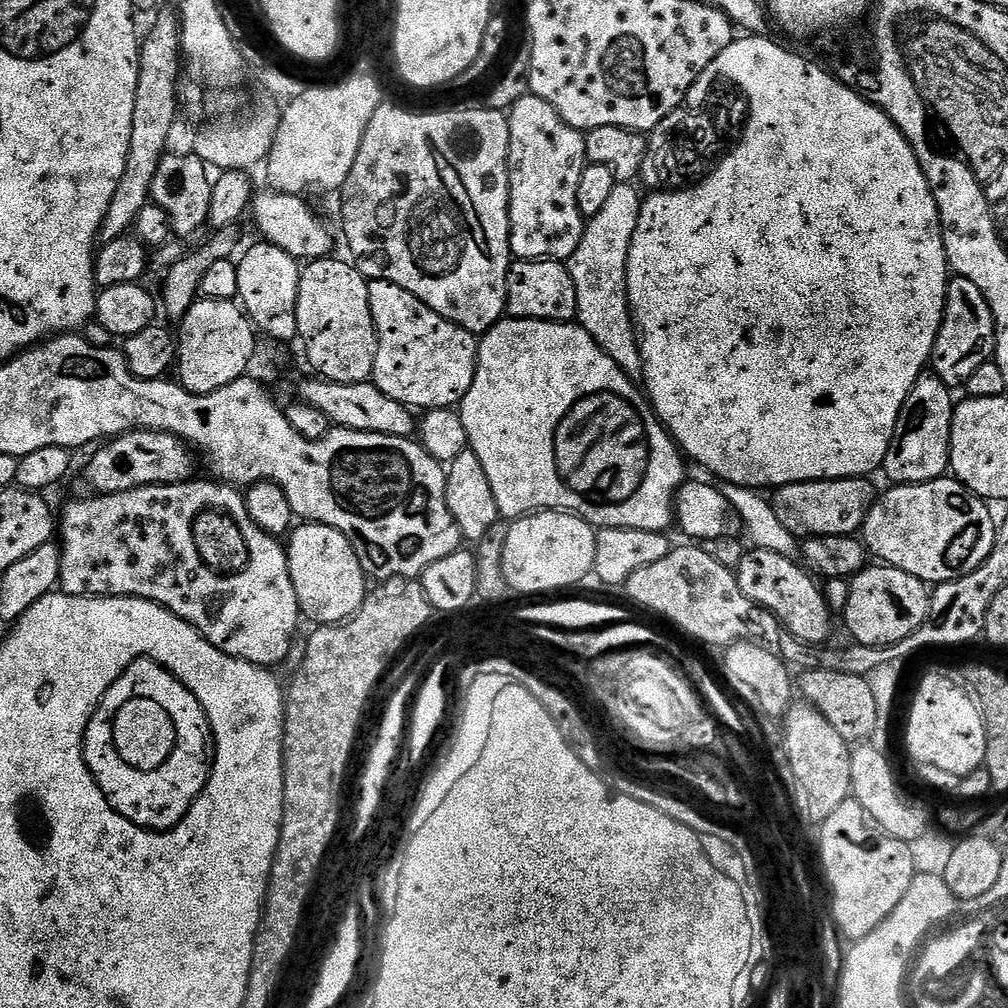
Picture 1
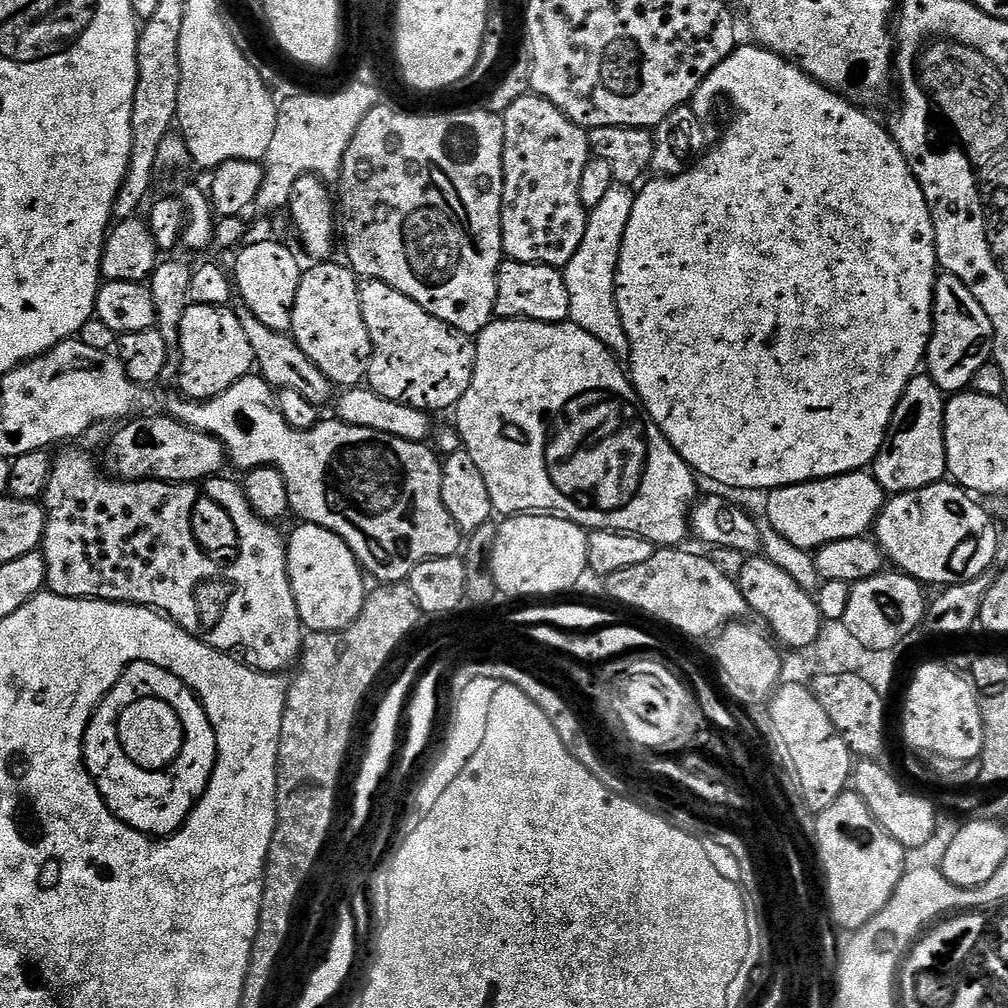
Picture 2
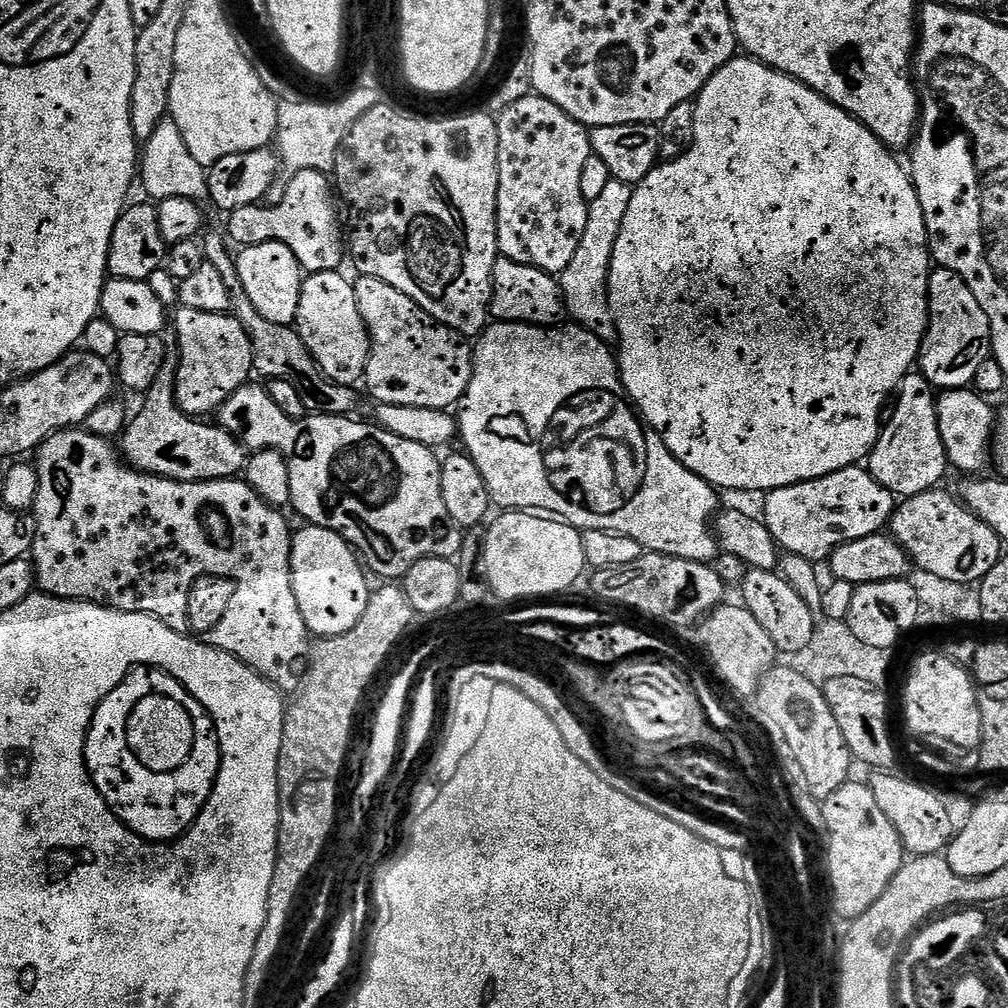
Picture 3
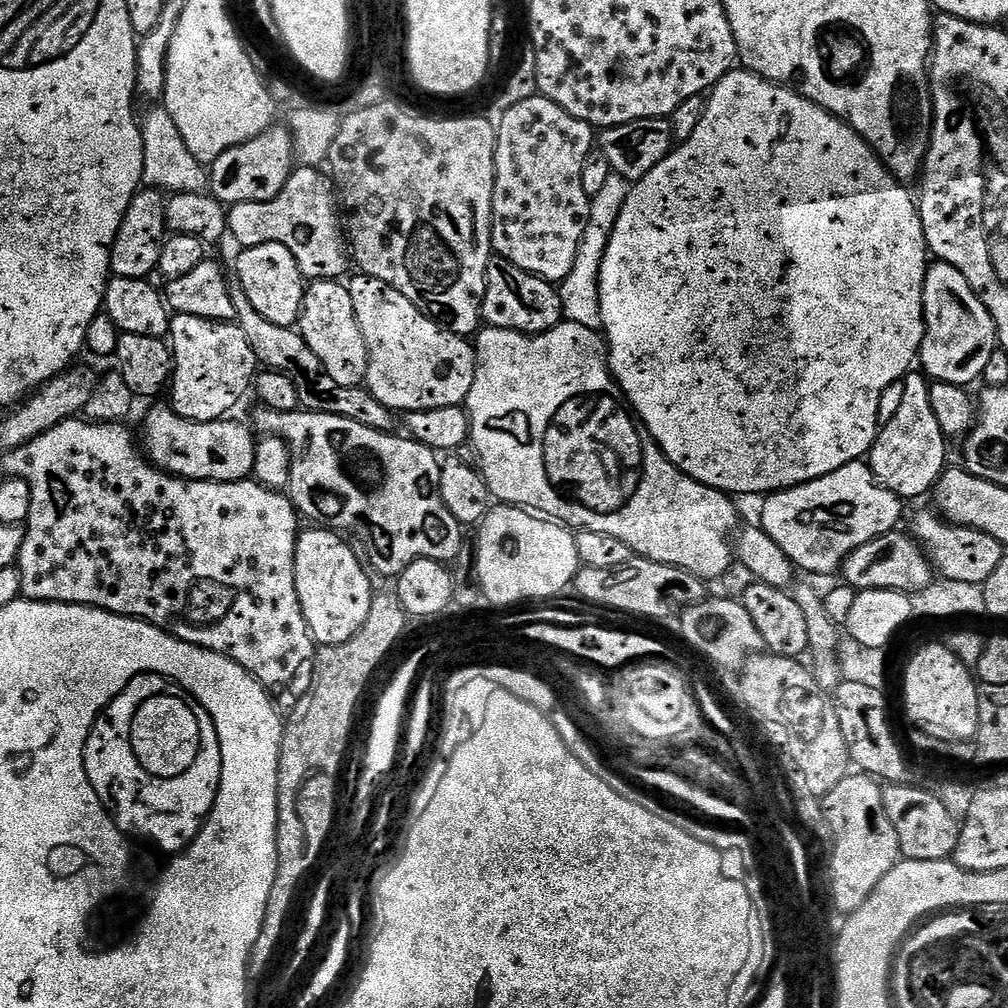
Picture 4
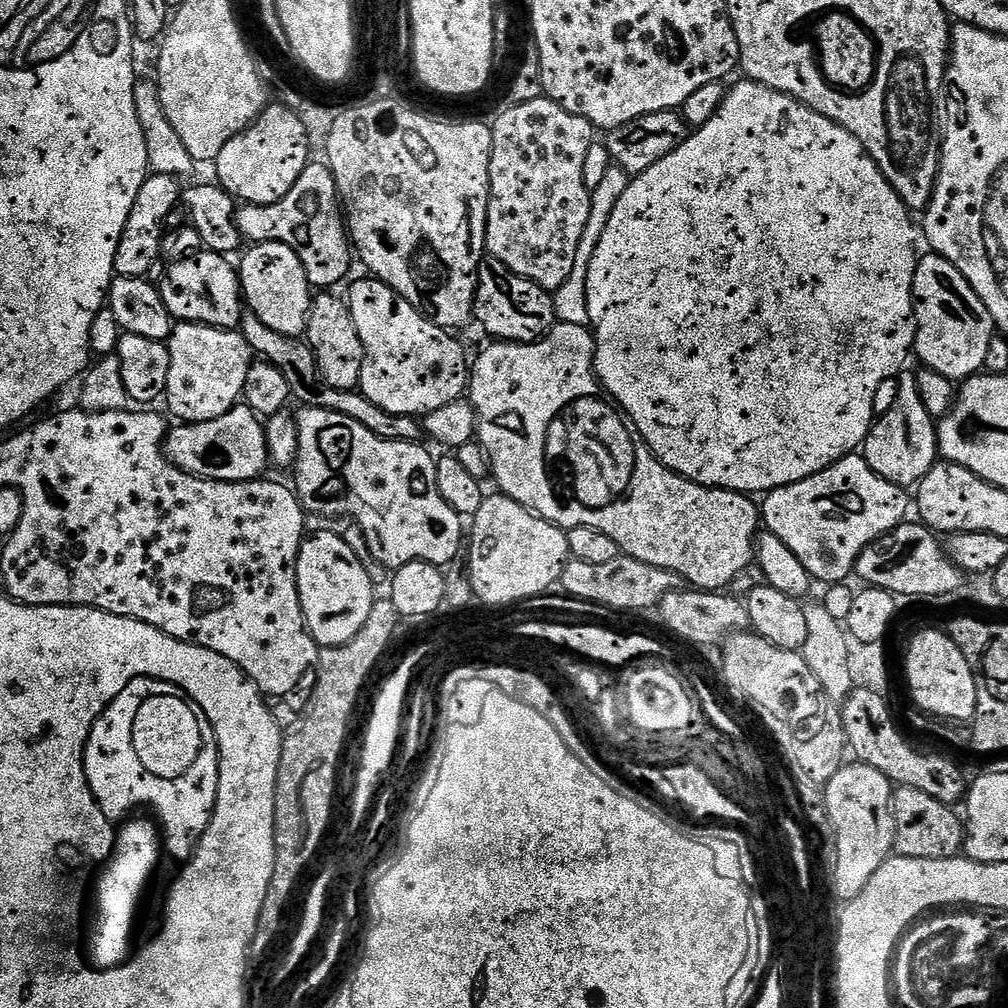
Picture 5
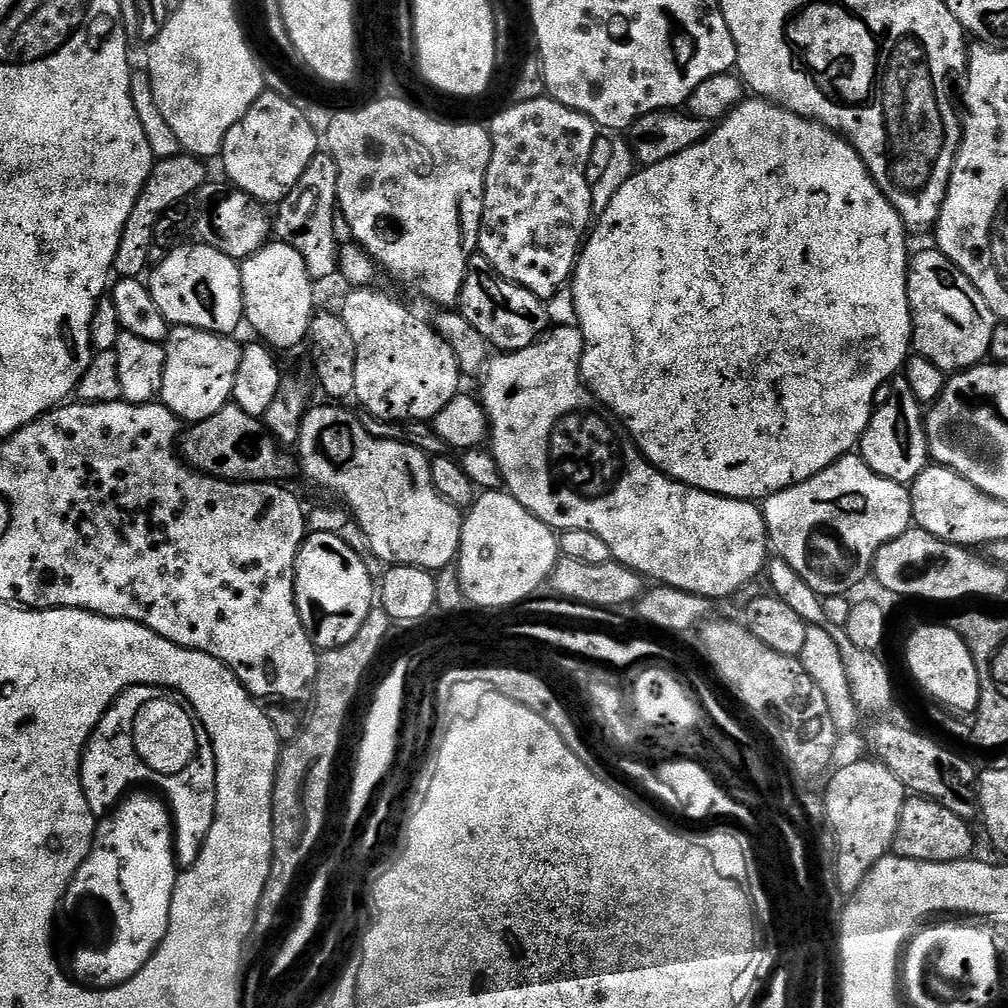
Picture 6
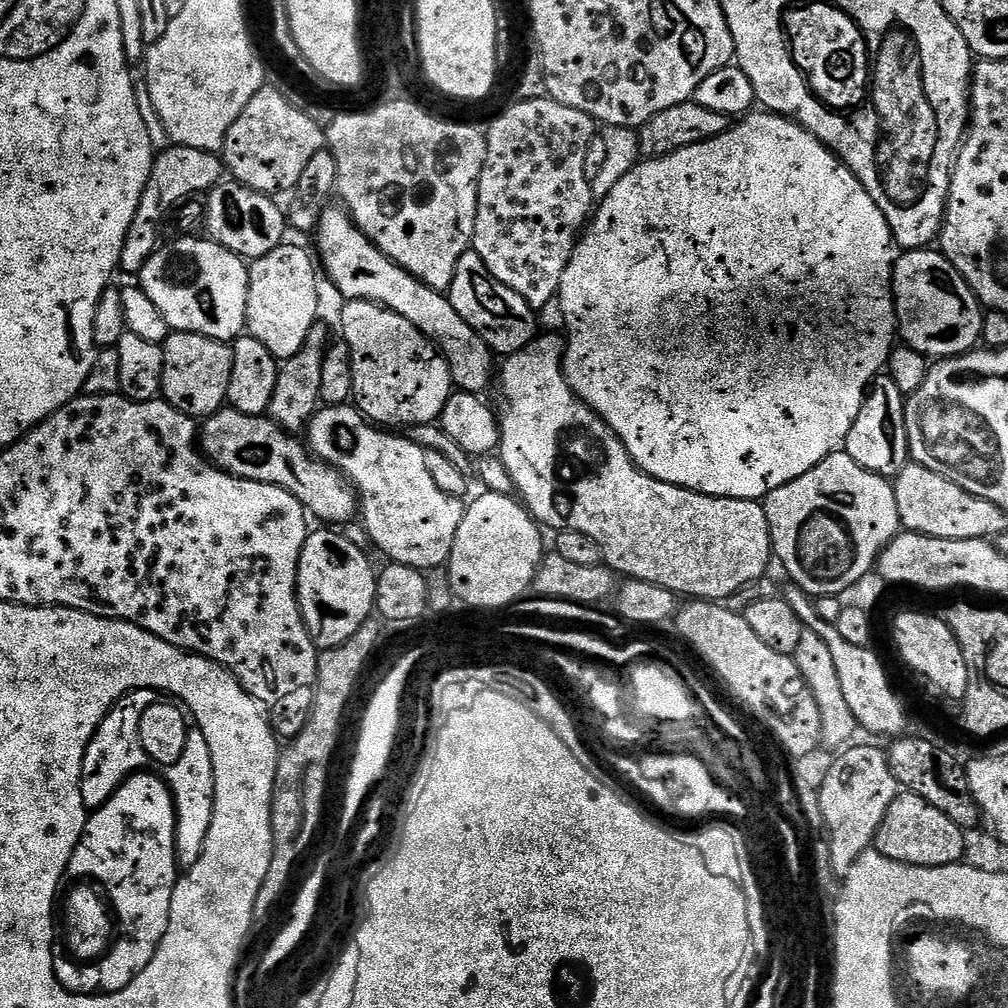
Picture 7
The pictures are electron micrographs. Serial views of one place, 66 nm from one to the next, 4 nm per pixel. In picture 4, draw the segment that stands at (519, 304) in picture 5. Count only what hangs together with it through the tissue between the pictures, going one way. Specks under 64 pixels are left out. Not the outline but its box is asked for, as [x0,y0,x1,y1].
[480,255,564,334]

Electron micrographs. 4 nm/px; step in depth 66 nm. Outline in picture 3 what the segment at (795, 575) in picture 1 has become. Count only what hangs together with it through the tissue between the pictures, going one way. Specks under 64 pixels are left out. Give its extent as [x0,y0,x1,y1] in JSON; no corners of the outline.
[738,569,818,653]

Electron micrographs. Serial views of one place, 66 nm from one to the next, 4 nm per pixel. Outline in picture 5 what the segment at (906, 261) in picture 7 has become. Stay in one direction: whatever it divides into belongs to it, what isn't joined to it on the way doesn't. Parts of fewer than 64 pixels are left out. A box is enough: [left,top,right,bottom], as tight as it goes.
[914,255,994,382]

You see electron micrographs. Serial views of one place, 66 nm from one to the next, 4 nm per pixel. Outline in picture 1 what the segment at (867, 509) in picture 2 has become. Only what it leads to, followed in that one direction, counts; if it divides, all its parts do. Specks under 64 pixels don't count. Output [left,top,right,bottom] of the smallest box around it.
[774,478,874,538]

